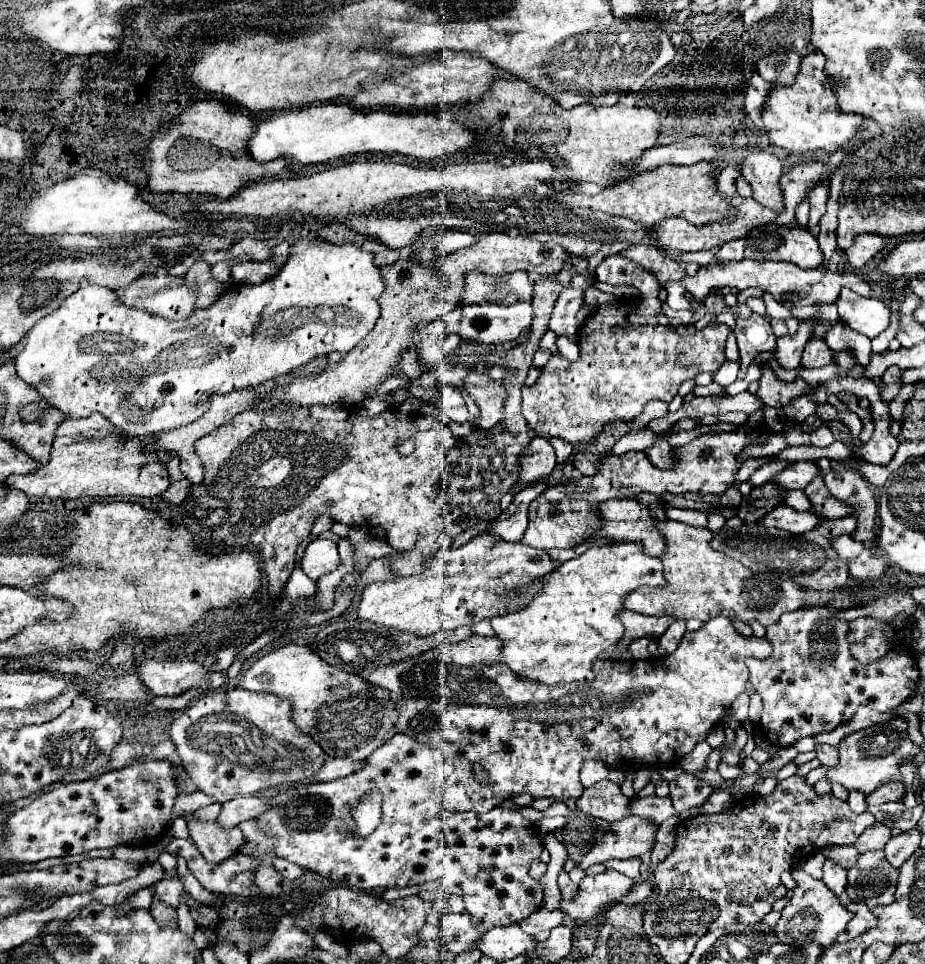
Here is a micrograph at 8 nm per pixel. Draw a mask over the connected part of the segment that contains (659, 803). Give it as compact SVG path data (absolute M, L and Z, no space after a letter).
M650 796L650 798L634 798L630 802L630 814L640 816L640 818L648 818L652 824L662 824L664 820L668 820L670 816L674 816L674 808L670 798L658 798L658 796Z

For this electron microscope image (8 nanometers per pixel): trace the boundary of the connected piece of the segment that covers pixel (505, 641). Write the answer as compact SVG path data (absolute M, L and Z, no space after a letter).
M636 544L592 546L578 558L542 578L542 592L524 610L494 616L492 628L502 642L502 662L520 678L544 686L564 686L592 676L592 662L622 636L618 612L628 592L640 586L664 586L660 558L646 556Z

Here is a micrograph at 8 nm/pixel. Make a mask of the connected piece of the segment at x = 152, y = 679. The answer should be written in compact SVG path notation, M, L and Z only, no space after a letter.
M144 658L132 666L132 672L156 696L180 696L208 680L208 672L202 664L190 660Z

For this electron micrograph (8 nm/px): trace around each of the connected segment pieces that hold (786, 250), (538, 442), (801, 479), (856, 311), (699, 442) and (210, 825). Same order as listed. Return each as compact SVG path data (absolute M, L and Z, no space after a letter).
M768 224L752 230L744 240L744 256L752 260L780 260L800 268L818 268L822 264L818 240L806 228Z
M534 436L530 440L528 450L520 454L520 480L518 484L534 484L538 480L544 480L550 476L550 472L556 466L554 448L546 438Z
M794 462L790 468L784 468L780 474L770 478L770 482L776 482L784 490L802 490L818 474L820 468L816 462Z
M844 290L836 306L840 320L868 338L876 338L890 326L890 308L878 298L862 298L852 290Z
M746 428L738 432L706 432L684 446L674 448L676 462L672 468L656 468L652 466L642 452L626 452L622 456L606 456L598 464L598 474L582 476L580 480L570 480L566 484L550 486L544 494L540 494L530 506L530 524L522 536L522 542L548 550L548 548L570 548L580 542L586 534L598 528L596 504L612 498L630 498L640 492L650 494L722 494L734 484L734 476L738 472L736 454L750 444L746 436Z
M192 814L186 816L190 838L198 846L198 850L204 854L204 858L212 864L218 864L232 854L236 854L238 846L244 842L240 828L224 830L216 820L196 820Z

